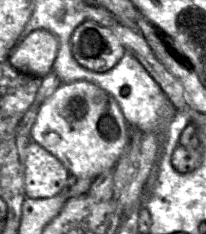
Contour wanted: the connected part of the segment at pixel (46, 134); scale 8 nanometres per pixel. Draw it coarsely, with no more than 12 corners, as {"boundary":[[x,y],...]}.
{"boundary":[[87,81],[61,83],[32,141],[71,176],[93,180],[126,151],[117,101]]}

